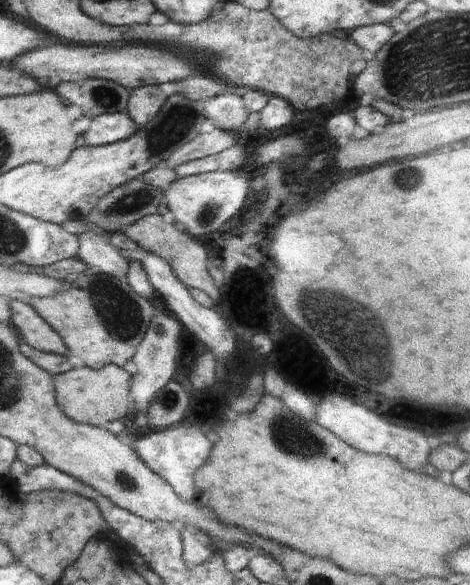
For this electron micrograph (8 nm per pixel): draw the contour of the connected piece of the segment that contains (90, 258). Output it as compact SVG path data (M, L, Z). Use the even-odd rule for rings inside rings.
M88 231L80 234L80 250L77 252L77 258L84 260L90 266L89 271L98 268L100 274L110 274L110 276L126 272L129 263L114 248L114 244L110 244L108 234Z

